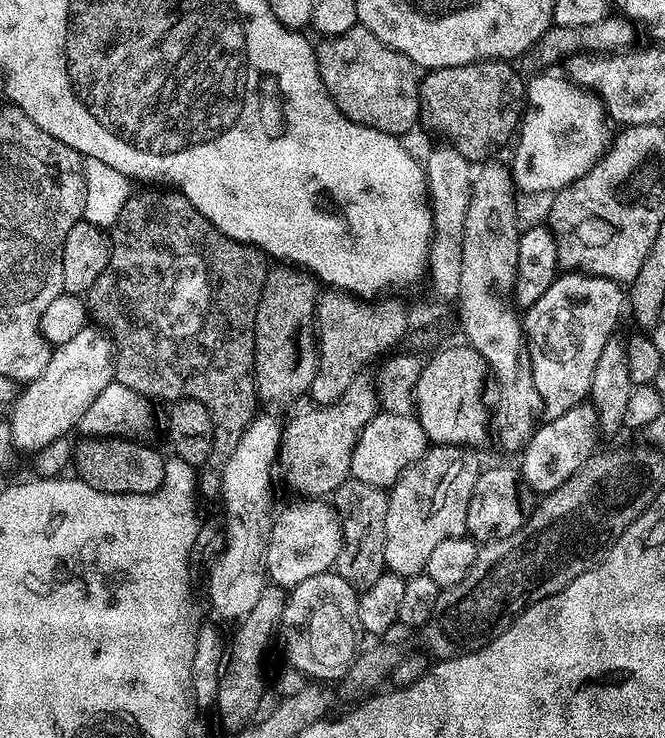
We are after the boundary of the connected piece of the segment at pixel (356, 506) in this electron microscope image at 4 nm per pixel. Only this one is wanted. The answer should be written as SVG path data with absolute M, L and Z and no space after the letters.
M349 478L342 486L336 488L330 503L336 509L336 517L340 520L342 530L342 543L334 571L342 578L346 578L346 582L350 582L357 590L374 586L374 582L378 582L378 578L386 572L384 555L388 492L370 482Z

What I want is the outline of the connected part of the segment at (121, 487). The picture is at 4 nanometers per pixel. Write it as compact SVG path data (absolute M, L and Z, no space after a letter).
M84 438L74 448L74 468L78 471L79 479L110 494L146 494L154 496L163 489L168 479L168 466L165 457L160 457L152 448L144 444L130 444L118 438Z

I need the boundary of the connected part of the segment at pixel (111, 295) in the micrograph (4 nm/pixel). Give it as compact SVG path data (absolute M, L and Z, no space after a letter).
M156 190L160 192L133 191L126 206L122 206L122 214L118 214L116 223L110 229L112 238L112 253L106 270L94 282L94 286L86 294L86 303L91 315L101 320L101 325L110 324L116 328L114 338L116 341L117 356L114 360L114 380L122 386L130 386L138 395L149 401L168 400L197 400L206 406L208 415L212 418L210 441L212 448L221 456L221 461L227 462L238 450L238 442L244 437L244 431L250 426L258 412L258 397L252 389L252 316L256 316L256 300L259 296L260 284L263 284L263 269L268 265L263 252L251 244L243 244L226 234L222 234L210 223L197 208L184 197L183 192L175 190Z

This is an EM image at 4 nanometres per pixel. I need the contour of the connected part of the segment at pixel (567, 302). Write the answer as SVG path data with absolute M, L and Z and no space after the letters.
M568 270L557 275L550 290L523 313L526 360L532 363L530 379L549 417L564 414L589 395L602 348L617 331L620 311L625 308L626 292L617 281Z

